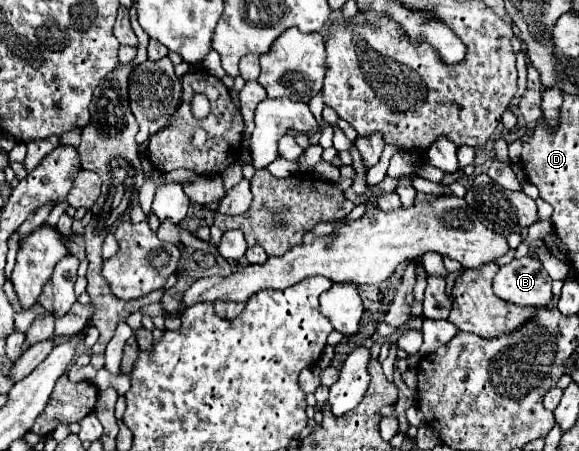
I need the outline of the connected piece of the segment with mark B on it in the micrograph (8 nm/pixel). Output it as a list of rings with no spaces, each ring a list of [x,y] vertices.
[[[530,256],[516,258],[494,276],[494,294],[518,306],[546,306],[552,298],[552,280],[542,262]]]

